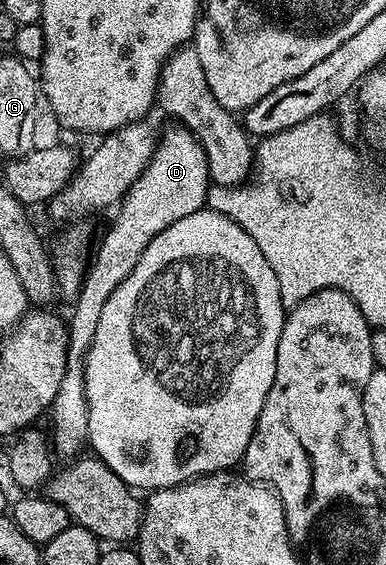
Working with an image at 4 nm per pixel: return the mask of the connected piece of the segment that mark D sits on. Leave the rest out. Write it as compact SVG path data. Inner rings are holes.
M169 126L173 127L160 132L151 161L143 169L143 173L139 173L139 177L116 208L117 217L110 225L109 232L102 237L101 248L98 251L96 248L92 252L85 280L72 300L73 312L67 315L69 328L67 369L63 373L63 382L59 384L59 393L55 393L55 401L51 408L51 416L53 415L51 446L58 456L80 456L81 446L83 448L86 446L89 437L85 358L91 349L91 341L95 341L95 328L99 325L99 313L103 313L103 305L107 305L111 293L119 289L127 273L135 269L135 261L143 257L143 249L147 249L147 245L151 245L151 241L155 241L155 237L159 237L159 233L163 233L167 225L175 225L175 221L191 217L191 213L202 210L209 198L211 180L207 153L188 127Z

